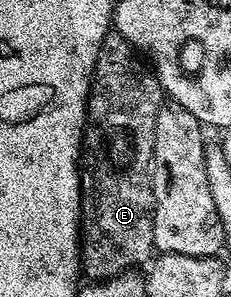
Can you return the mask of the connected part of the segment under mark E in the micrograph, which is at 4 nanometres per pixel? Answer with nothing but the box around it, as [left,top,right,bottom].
[81,31,163,281]

